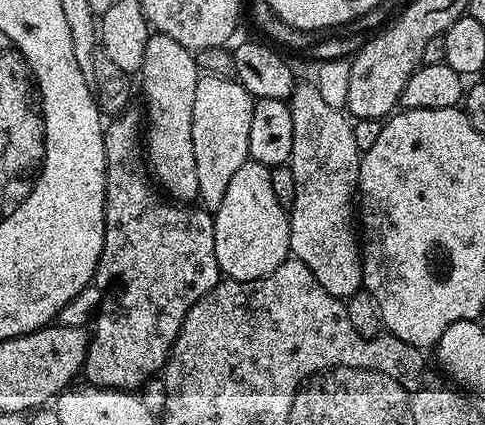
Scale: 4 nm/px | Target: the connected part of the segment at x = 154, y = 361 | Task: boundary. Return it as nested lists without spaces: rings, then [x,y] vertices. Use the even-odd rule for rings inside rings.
[[[126,109],[119,115],[114,115],[104,124],[103,153],[105,154],[105,236],[103,237],[103,249],[97,262],[97,274],[95,285],[101,290],[101,307],[97,310],[95,326],[91,331],[89,348],[85,354],[83,375],[92,386],[106,387],[112,391],[136,392],[144,388],[148,381],[152,380],[164,368],[169,360],[169,351],[177,339],[179,329],[195,301],[203,297],[222,278],[221,270],[215,257],[215,229],[213,228],[213,215],[200,205],[178,205],[168,198],[163,197],[156,182],[151,178],[149,164],[145,157],[143,146],[143,115],[140,110]]]

